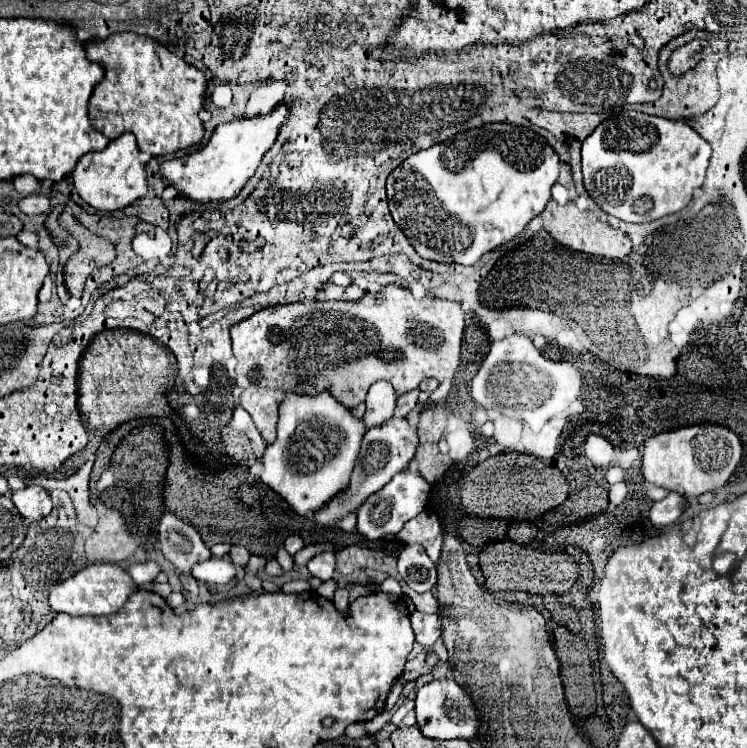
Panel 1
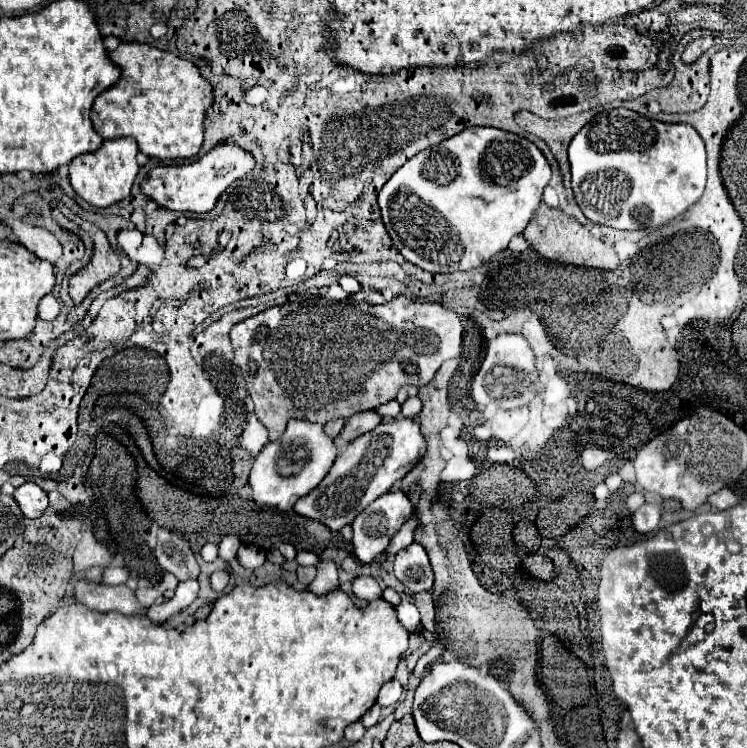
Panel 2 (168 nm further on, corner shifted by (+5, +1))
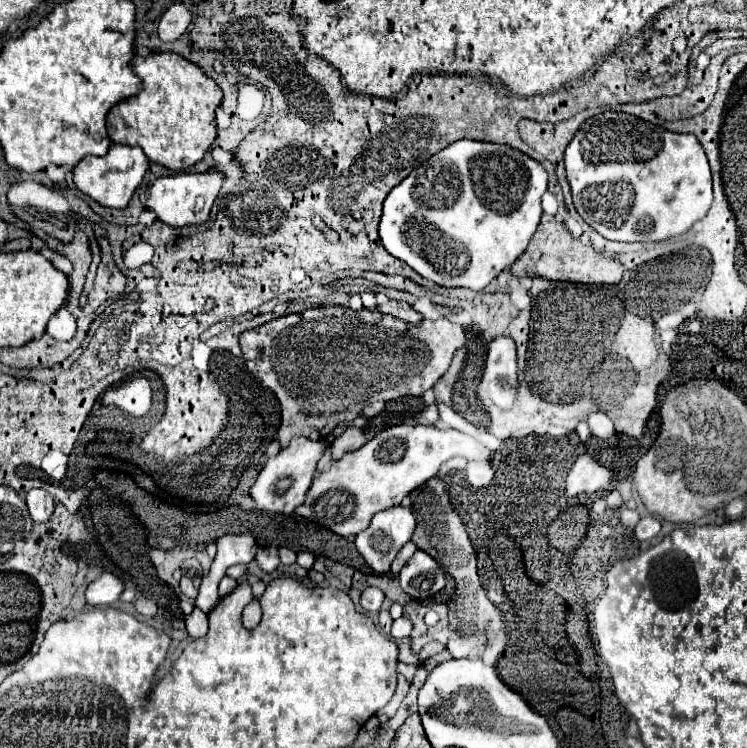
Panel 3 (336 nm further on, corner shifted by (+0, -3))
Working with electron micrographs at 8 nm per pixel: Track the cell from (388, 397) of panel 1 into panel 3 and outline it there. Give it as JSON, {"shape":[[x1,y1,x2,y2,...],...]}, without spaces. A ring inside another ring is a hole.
{"shape":[[347,428,333,444,331,444,331,458,333,462,343,458,343,454,361,448,365,442,373,438,373,432,363,432,359,428]]}

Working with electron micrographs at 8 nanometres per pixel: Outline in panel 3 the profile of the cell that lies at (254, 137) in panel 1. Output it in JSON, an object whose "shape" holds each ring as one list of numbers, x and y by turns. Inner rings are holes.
{"shape":[[209,170,205,174,179,172,179,174,171,174,171,176,161,176,151,184,145,208,155,212,157,220,161,220,169,226,175,226,175,228,191,226,191,224,203,224,209,218,211,206,215,202,215,196,219,194,223,178,225,176,217,170]]}

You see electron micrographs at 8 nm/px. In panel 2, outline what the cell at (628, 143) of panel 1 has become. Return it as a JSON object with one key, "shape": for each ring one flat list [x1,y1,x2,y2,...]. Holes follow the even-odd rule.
{"shape":[[628,108,600,112,568,146,572,190,586,218,618,228,658,228,686,212,704,192,706,148,690,124,666,124]]}

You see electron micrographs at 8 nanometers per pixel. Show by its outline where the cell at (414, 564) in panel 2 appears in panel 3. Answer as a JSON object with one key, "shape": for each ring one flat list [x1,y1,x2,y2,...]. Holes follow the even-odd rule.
{"shape":[[417,550,399,574,401,588,415,600,425,600,445,586,445,572,423,550]]}

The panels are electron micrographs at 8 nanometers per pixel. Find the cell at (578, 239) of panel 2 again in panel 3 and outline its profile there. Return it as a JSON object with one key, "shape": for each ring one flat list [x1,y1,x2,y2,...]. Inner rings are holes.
{"shape":[[543,216,541,224,527,248,527,252,513,264,511,274,521,278,525,274,539,276,555,282,579,282,579,284,595,284,595,282,621,282,623,266,619,260,605,258,593,248,581,244,581,240,573,238,565,224,555,216]]}

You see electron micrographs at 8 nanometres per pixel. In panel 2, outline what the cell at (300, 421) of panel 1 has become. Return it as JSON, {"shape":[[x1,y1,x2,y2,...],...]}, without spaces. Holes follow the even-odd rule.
{"shape":[[292,418,286,424,284,434,266,444,262,452,256,456,252,472,250,472,250,486,252,486,252,500,264,506,290,510,298,498,312,492,332,468,336,456,340,454,334,438,324,432,324,424,312,424,310,420]]}

